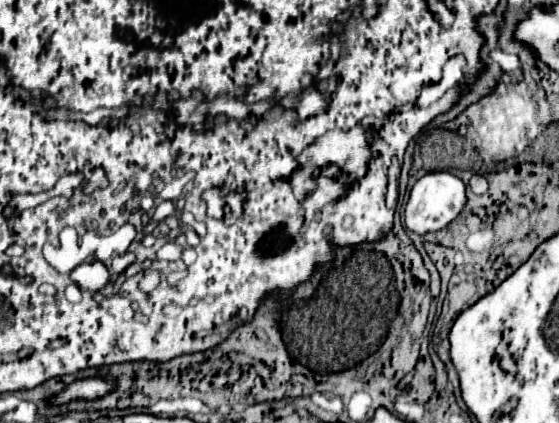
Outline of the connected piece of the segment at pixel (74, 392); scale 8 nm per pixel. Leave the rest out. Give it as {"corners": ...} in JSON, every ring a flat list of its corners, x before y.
{"corners":[[86,378,86,380,76,380,72,382,64,392,56,394,52,398,54,404,64,404,72,398,84,398,84,400,94,400,104,396,106,392,110,392,114,388,114,382,102,380,102,378]]}

